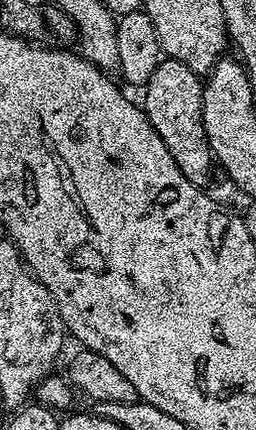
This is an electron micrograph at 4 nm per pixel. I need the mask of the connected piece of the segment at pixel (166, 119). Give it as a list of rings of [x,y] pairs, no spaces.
[[[168,57],[162,58],[155,73],[151,73],[151,81],[147,81],[143,88],[143,110],[155,133],[163,137],[163,145],[167,145],[167,153],[175,157],[175,165],[179,165],[183,177],[187,177],[191,185],[202,189],[210,186],[209,174],[215,171],[213,150],[203,129],[204,92],[202,76],[183,65],[183,61]]]

